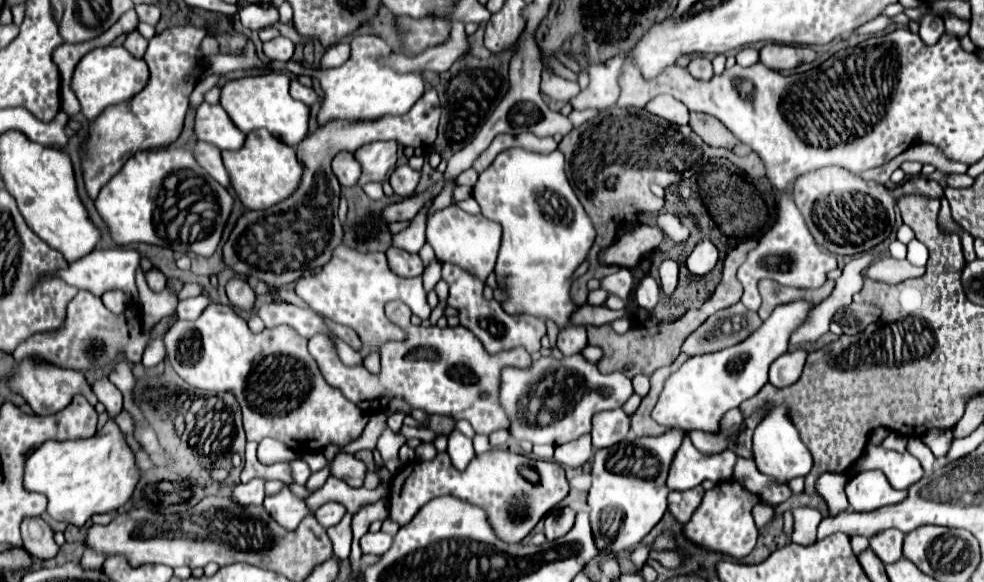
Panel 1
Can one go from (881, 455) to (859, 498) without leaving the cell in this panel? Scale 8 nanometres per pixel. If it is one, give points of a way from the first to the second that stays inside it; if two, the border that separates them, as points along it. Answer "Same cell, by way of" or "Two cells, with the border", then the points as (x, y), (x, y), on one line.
Two cells, with the border (854, 472), (863, 473), (873, 470), (880, 470), (882, 473), (884, 473), (886, 479), (888, 480), (888, 483), (892, 485), (894, 489), (907, 490)

